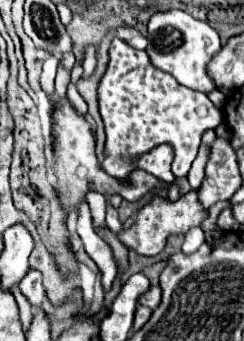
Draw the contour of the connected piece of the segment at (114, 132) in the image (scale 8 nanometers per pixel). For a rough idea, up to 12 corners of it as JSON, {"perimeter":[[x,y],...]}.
{"perimeter":[[118,37],[98,83],[102,169],[162,143],[186,177],[222,123],[204,93]]}

